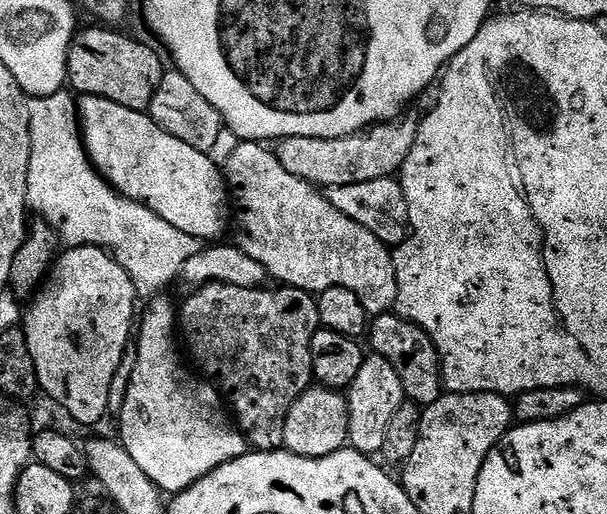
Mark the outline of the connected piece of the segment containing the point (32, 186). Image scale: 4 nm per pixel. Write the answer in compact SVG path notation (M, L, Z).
M67 90L59 91L53 95L46 97L38 97L37 99L29 98L28 108L30 109L30 173L28 174L28 205L33 212L36 211L43 222L50 224L52 230L56 232L59 242L65 248L70 247L101 247L103 251L109 251L116 258L118 265L122 265L122 269L126 269L126 273L130 273L130 277L136 286L137 296L141 300L151 301L171 285L175 279L179 280L183 276L186 269L186 261L190 261L190 257L194 257L194 253L198 253L202 249L201 240L190 237L190 233L182 233L178 229L174 229L174 225L170 225L170 221L162 221L162 217L158 217L158 213L154 213L146 205L135 203L133 199L127 199L125 195L115 191L107 181L105 181L100 172L93 167L92 162L88 159L88 150L84 147L84 140L80 134L80 116L78 114L78 103L75 98Z

